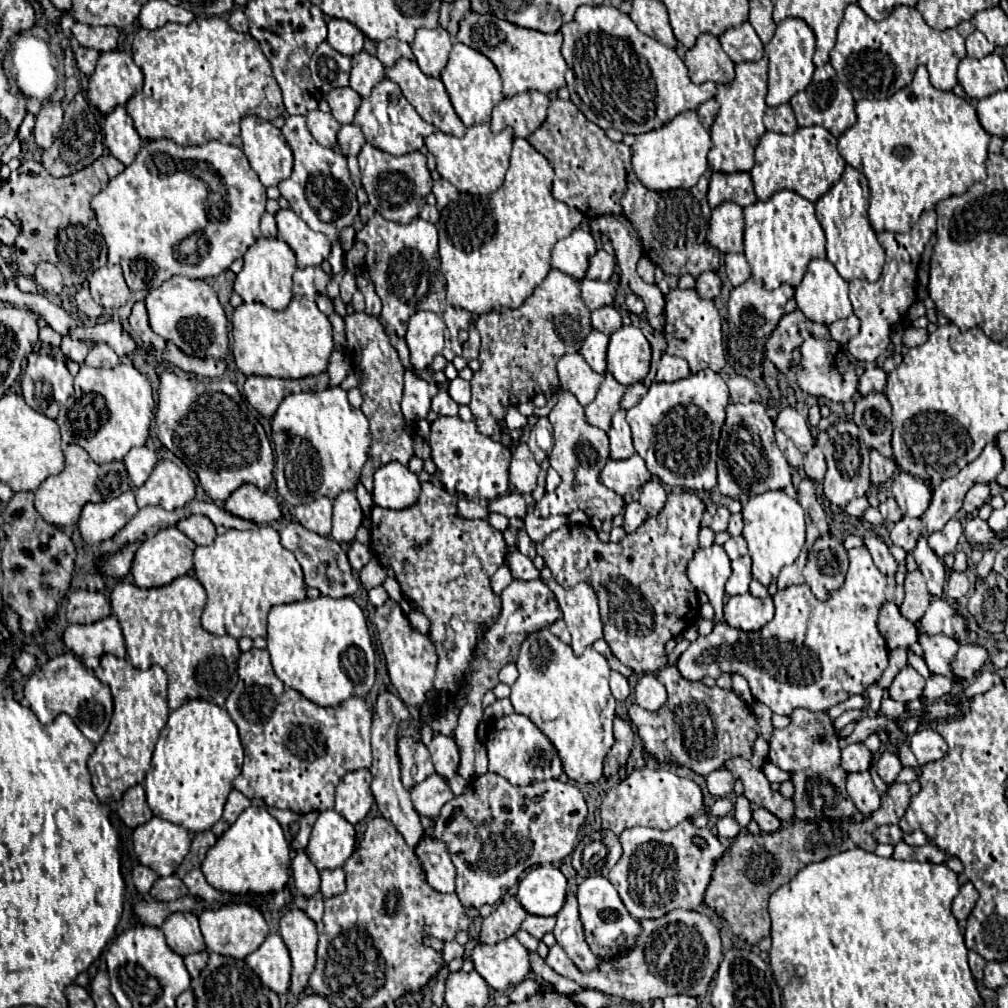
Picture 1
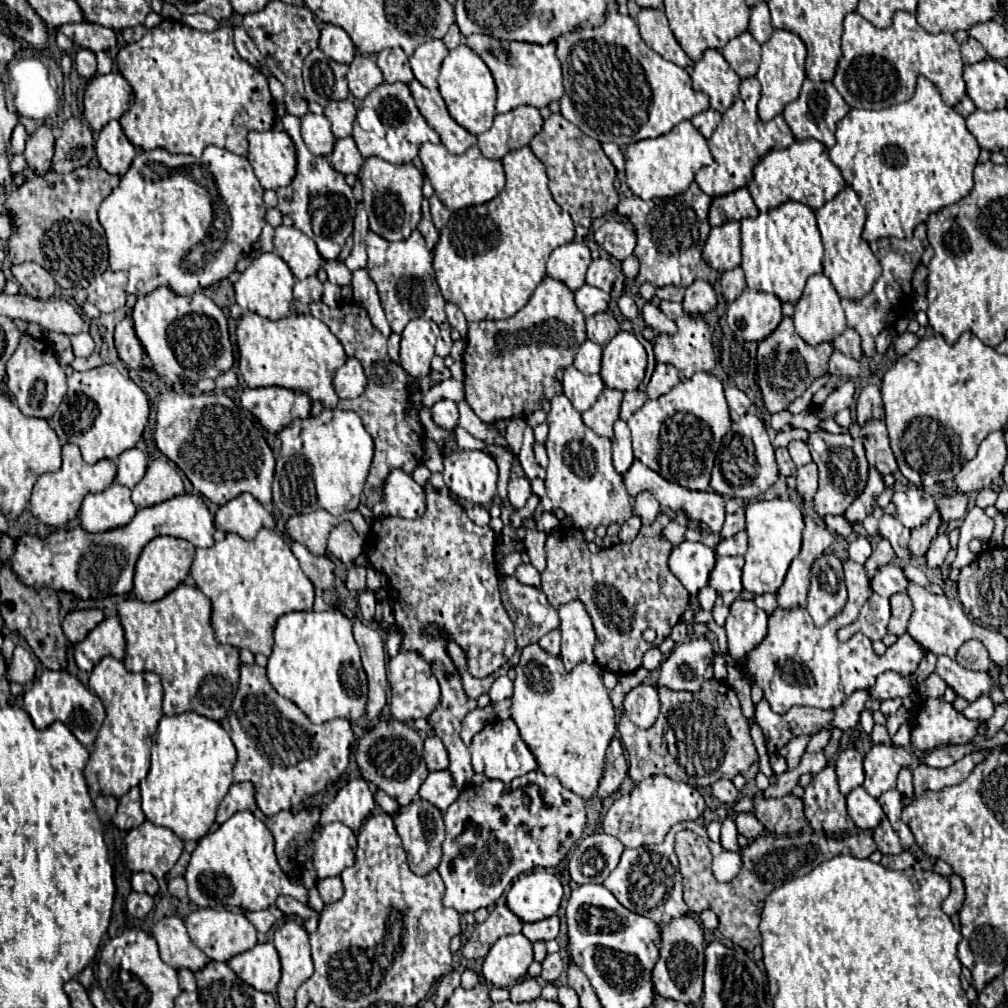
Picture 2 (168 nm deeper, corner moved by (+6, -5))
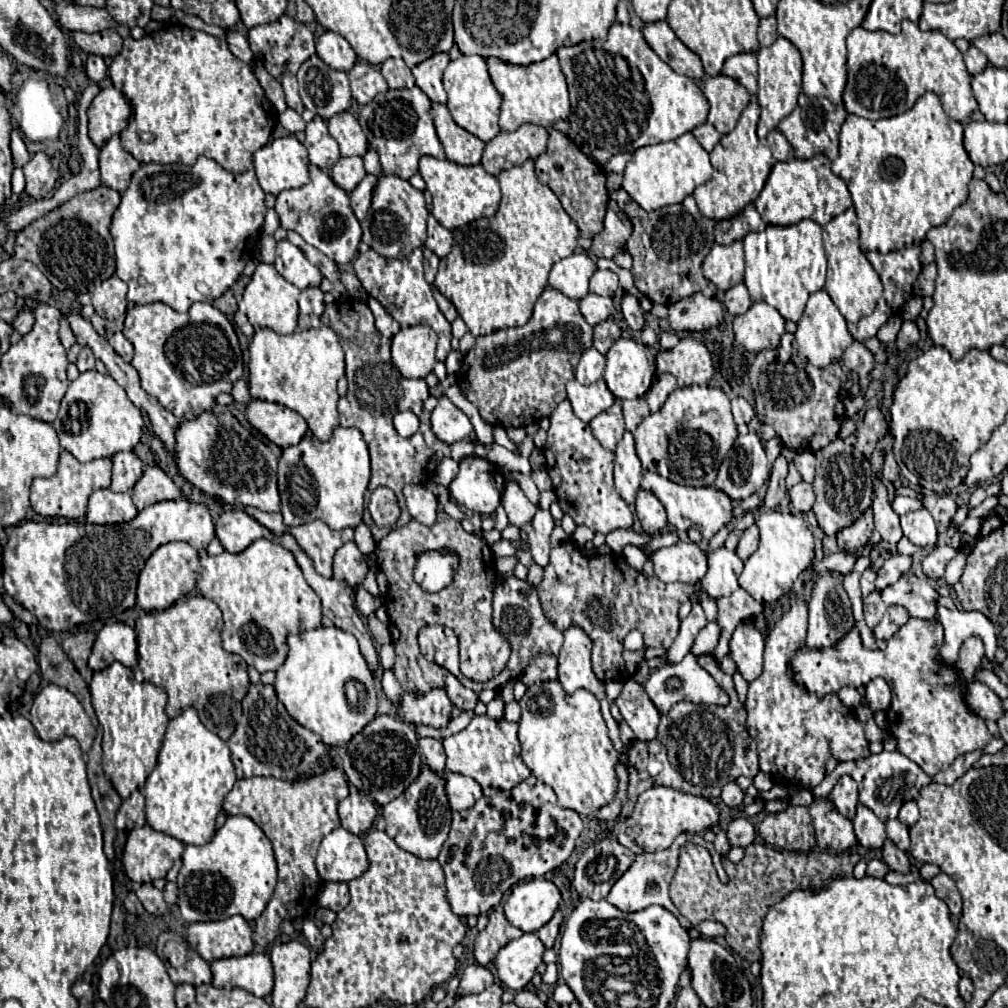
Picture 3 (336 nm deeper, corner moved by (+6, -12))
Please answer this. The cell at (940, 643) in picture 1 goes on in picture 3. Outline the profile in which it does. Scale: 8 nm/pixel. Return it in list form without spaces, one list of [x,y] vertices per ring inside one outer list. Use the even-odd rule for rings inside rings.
[[[972,682],[966,690],[966,702],[968,706],[986,720],[994,720],[1000,718],[1004,714],[1002,710],[1002,702],[1000,698],[994,694],[994,690],[990,690],[984,682]]]

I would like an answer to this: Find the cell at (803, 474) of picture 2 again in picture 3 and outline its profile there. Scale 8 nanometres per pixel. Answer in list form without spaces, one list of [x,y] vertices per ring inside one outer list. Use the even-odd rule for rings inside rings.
[[[802,480],[802,482],[798,482],[796,486],[792,486],[788,494],[790,494],[792,506],[794,506],[798,512],[806,514],[806,512],[812,510],[814,500],[816,500],[816,494],[814,494],[814,490],[812,490],[812,484],[808,484],[808,482]]]

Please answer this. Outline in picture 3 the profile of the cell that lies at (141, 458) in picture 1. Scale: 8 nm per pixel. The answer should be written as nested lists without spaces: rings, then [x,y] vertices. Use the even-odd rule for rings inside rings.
[[[118,452],[112,456],[112,464],[114,470],[110,488],[114,492],[130,492],[144,472],[142,460],[134,452]]]

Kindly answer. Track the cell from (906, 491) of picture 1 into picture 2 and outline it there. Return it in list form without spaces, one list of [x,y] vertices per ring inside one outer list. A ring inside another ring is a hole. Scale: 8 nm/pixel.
[[[910,485],[908,491],[894,493],[892,501],[896,503],[896,509],[898,509],[896,517],[908,529],[922,527],[924,523],[928,523],[930,515],[936,511],[932,495],[914,485]]]

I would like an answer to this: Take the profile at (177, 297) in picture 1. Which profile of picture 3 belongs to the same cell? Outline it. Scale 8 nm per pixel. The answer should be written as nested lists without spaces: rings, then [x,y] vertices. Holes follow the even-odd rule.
[[[164,302],[134,306],[126,314],[124,334],[134,346],[132,366],[140,374],[142,388],[180,420],[210,410],[216,396],[230,392],[232,382],[244,376],[236,332],[210,302],[194,302],[184,314]]]

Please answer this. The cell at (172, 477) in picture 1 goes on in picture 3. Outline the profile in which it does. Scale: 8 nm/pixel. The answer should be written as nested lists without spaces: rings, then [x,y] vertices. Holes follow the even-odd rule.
[[[158,466],[146,468],[146,472],[136,482],[134,492],[132,492],[132,500],[138,510],[144,510],[146,506],[162,502],[162,500],[178,500],[180,496],[182,492],[178,490],[178,486]]]

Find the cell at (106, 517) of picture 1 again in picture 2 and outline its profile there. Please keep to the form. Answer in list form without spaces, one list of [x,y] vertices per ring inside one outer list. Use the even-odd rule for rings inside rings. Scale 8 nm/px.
[[[118,483],[106,487],[106,491],[86,495],[80,507],[82,527],[90,533],[124,527],[134,515],[136,507],[130,499],[130,489]]]

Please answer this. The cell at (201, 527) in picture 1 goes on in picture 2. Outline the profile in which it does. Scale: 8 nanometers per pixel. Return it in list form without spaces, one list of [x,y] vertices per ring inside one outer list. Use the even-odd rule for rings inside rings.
[[[176,495],[154,507],[140,509],[134,519],[118,529],[104,533],[88,533],[82,527],[54,531],[46,537],[22,535],[12,555],[12,571],[26,587],[50,587],[60,593],[72,593],[78,599],[100,599],[110,595],[126,595],[132,591],[134,565],[148,541],[158,535],[172,535],[190,541],[194,547],[212,547],[214,517],[200,495]]]

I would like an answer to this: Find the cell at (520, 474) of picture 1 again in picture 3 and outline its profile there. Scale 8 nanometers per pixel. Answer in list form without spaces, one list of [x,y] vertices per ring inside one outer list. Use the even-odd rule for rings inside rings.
[[[508,482],[504,488],[502,506],[506,508],[510,524],[516,524],[516,526],[524,526],[536,514],[536,506],[524,496],[520,486],[514,482]]]

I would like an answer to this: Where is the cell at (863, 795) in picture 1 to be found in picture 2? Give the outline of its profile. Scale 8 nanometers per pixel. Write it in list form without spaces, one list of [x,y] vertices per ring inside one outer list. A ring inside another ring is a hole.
[[[856,787],[848,797],[848,815],[862,831],[872,831],[884,819],[880,803],[866,793],[864,787]]]

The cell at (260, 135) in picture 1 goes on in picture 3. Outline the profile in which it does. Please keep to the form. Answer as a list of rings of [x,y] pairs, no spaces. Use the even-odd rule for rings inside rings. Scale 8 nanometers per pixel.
[[[276,138],[252,156],[258,182],[264,192],[278,196],[282,190],[308,182],[308,154],[296,138]]]

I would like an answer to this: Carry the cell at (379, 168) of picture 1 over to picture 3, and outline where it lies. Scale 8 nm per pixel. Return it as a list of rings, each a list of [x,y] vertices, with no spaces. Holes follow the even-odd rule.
[[[384,174],[380,176],[372,192],[370,218],[362,222],[362,230],[364,230],[362,242],[386,258],[398,258],[406,242],[406,252],[410,254],[410,250],[420,248],[426,240],[426,218],[428,218],[428,210],[424,204],[422,190],[416,190],[408,180],[400,176]]]

